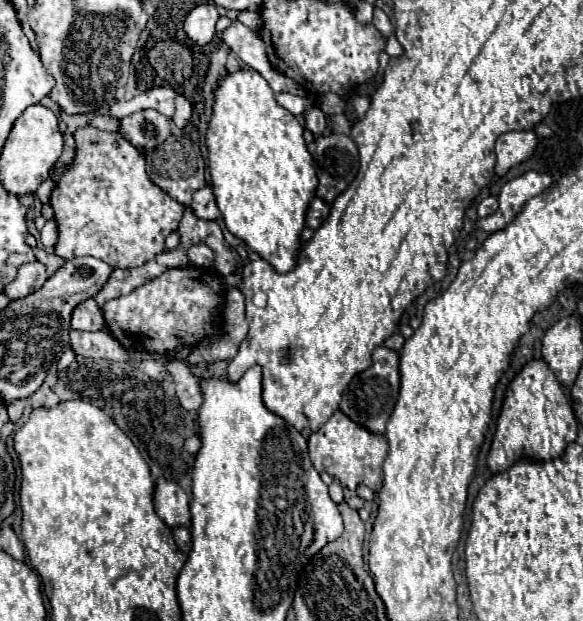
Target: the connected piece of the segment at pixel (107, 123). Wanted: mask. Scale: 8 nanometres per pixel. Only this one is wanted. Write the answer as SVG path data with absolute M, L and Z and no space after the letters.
M95 116L91 124L99 130L105 130L105 132L117 132L121 126L121 120L115 116Z

